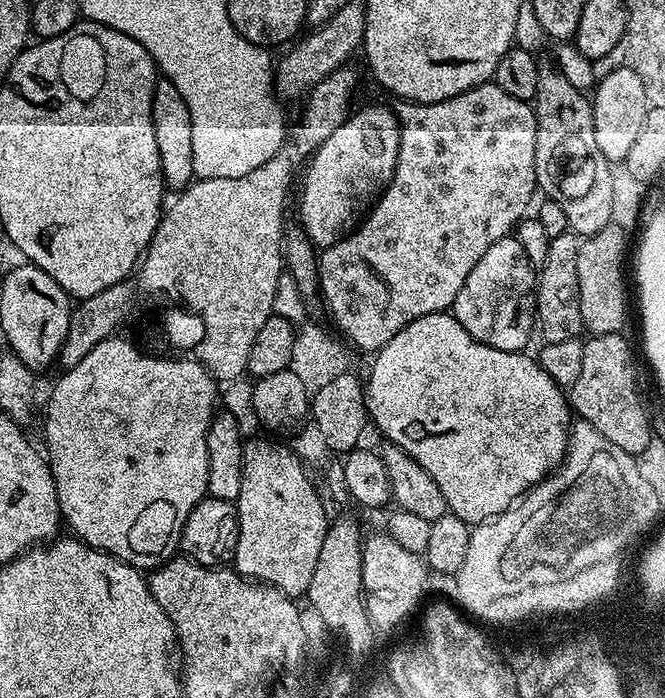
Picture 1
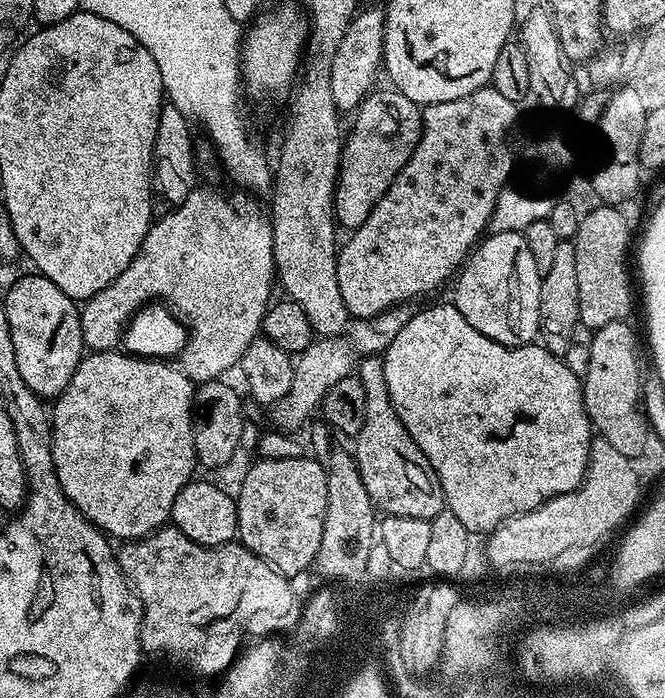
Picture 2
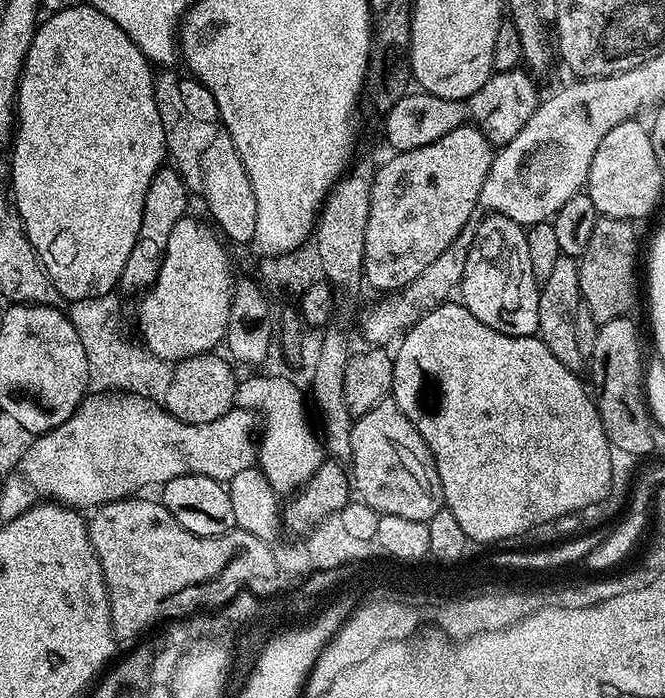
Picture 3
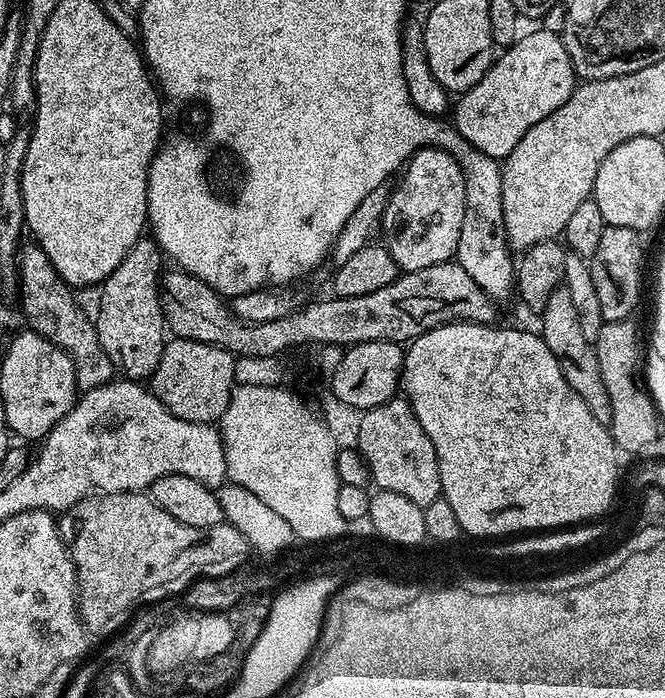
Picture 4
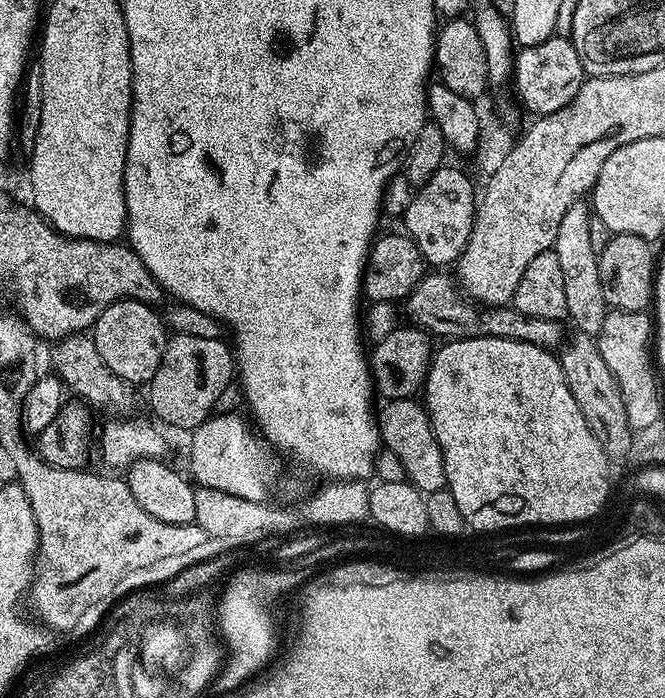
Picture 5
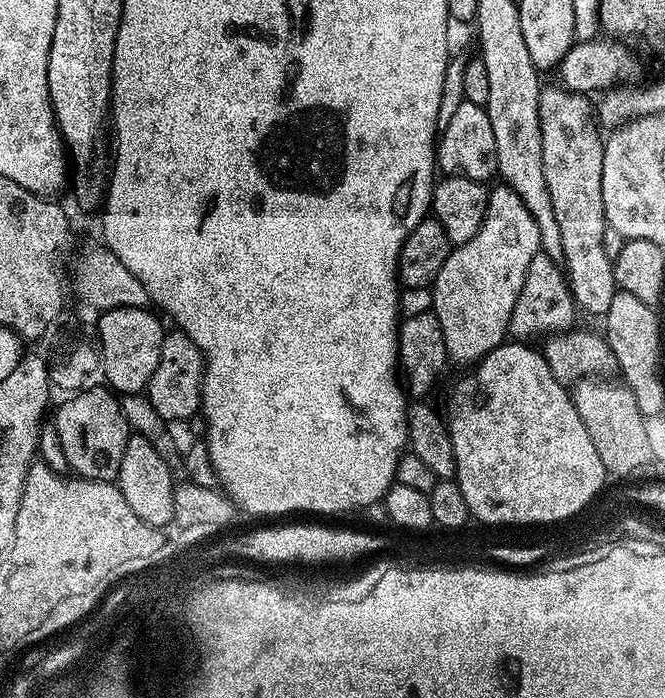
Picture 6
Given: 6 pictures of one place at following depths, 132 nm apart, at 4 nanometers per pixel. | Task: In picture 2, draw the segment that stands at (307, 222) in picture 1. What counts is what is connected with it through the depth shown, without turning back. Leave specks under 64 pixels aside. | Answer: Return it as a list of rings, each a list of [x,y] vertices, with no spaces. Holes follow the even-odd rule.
[[[372,90],[365,96],[363,102],[354,113],[356,121],[352,129],[347,129],[340,149],[340,175],[336,181],[334,197],[334,220],[341,229],[355,230],[367,220],[368,213],[386,194],[392,179],[404,168],[404,164],[412,157],[412,152],[418,146],[422,131],[422,108],[400,92],[387,90],[378,92]]]

